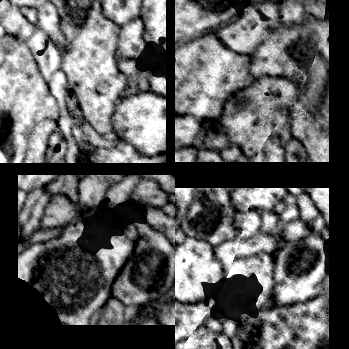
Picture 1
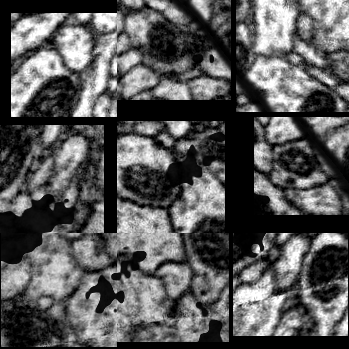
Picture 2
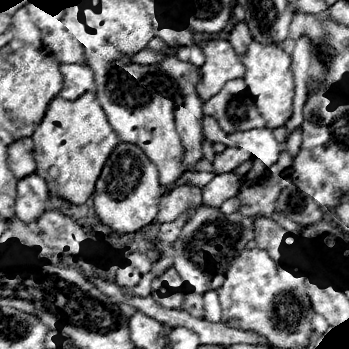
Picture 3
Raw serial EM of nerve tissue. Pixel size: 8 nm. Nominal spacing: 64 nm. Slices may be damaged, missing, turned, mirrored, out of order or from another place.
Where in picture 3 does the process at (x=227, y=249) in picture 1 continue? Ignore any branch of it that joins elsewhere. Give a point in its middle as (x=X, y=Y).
(x=270, y=80)

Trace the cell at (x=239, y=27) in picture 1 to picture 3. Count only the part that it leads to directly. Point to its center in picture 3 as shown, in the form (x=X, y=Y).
(x=78, y=80)

